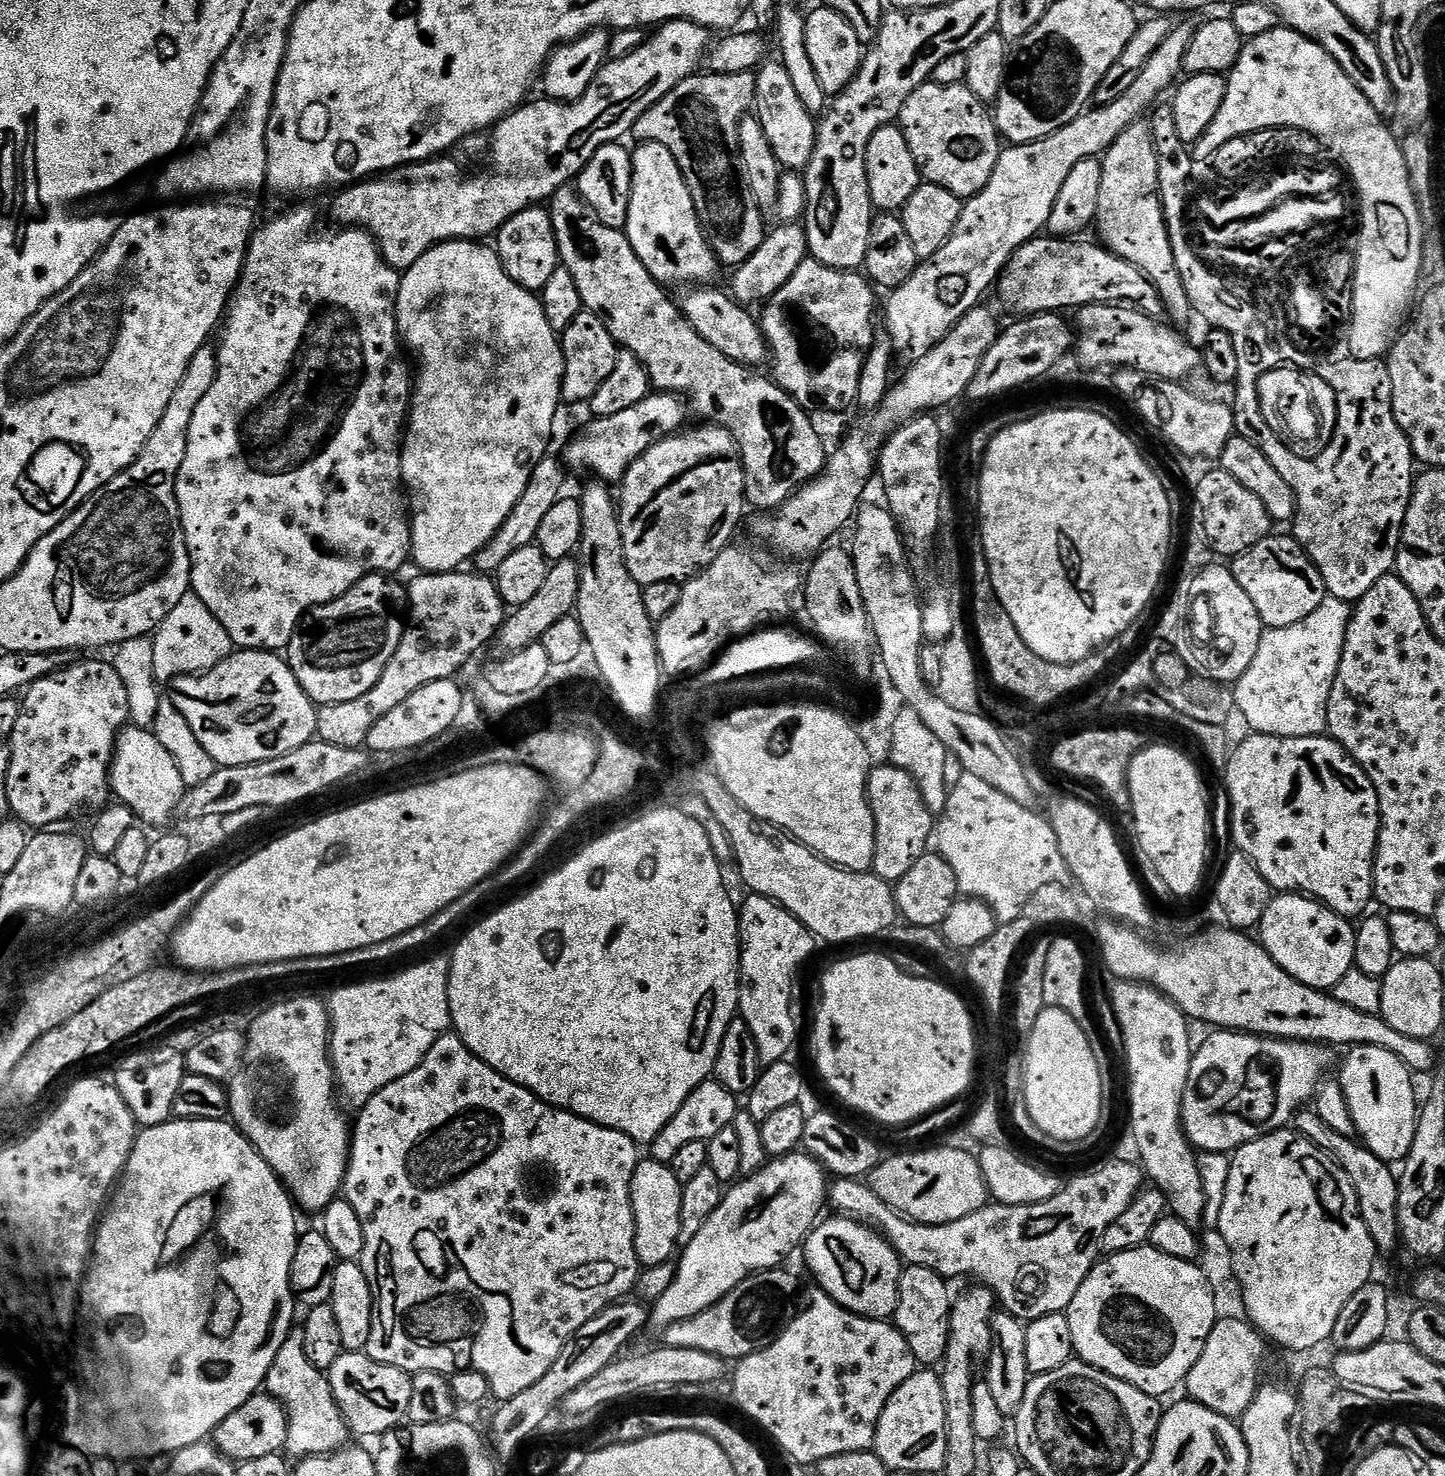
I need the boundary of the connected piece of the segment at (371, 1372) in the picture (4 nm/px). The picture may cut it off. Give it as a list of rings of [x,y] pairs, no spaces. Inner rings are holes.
[[[345,1351],[336,1359],[330,1372],[332,1393],[340,1406],[343,1419],[351,1427],[353,1424],[364,1432],[388,1432],[391,1428],[399,1429],[412,1408],[412,1400],[414,1404],[417,1399],[417,1385],[413,1377],[408,1377],[402,1369],[395,1368],[392,1364],[383,1364],[380,1360],[371,1360],[364,1355],[368,1354],[363,1351]]]

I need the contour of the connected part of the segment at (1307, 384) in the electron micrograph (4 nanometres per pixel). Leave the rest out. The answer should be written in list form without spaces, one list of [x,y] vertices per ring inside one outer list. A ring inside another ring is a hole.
[[[1281,366],[1266,373],[1257,384],[1258,398],[1262,406],[1262,414],[1266,414],[1266,422],[1270,430],[1294,454],[1307,460],[1313,460],[1330,442],[1336,433],[1336,392],[1312,370],[1303,372],[1299,366]]]

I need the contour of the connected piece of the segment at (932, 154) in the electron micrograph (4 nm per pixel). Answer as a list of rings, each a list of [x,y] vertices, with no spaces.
[[[929,82],[914,90],[900,111],[898,126],[906,134],[906,142],[910,142],[910,154],[914,154],[921,177],[929,184],[950,190],[950,194],[959,196],[964,202],[977,196],[986,182],[990,182],[990,174],[994,174],[994,166],[1002,151],[1002,137],[996,131],[993,113],[984,108],[987,108],[985,101],[979,100],[964,84],[942,86]]]

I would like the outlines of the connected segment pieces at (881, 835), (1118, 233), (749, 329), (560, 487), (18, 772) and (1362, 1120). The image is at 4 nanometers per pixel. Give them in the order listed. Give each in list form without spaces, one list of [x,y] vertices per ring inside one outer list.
[[[890,762],[869,771],[868,805],[872,807],[876,823],[876,849],[871,871],[889,882],[901,880],[910,866],[929,851],[934,840],[934,814],[926,806],[914,778]]]
[[[1147,123],[1131,124],[1108,148],[1102,156],[1102,187],[1098,190],[1098,210],[1095,223],[1100,224],[1100,236],[1105,248],[1113,252],[1118,258],[1126,258],[1126,262],[1134,262],[1138,270],[1142,270],[1155,287],[1159,290],[1169,315],[1177,320],[1177,325],[1184,324],[1194,316],[1192,303],[1186,294],[1182,276],[1174,262],[1174,253],[1171,250],[1170,234],[1167,233],[1166,218],[1163,214],[1163,203],[1159,192],[1159,158],[1153,140],[1153,129]]]
[[[696,286],[688,292],[682,299],[682,311],[685,318],[714,346],[714,350],[722,350],[726,358],[737,360],[739,364],[745,366],[760,366],[769,359],[768,342],[764,339],[764,331],[760,329],[759,319],[755,315],[751,316],[749,309],[745,305],[737,302],[727,291],[719,292],[716,286]]]
[[[549,454],[537,464],[518,506],[508,515],[506,522],[496,532],[492,541],[482,551],[476,553],[474,564],[481,573],[494,574],[502,566],[502,562],[506,562],[506,558],[514,554],[514,550],[522,550],[522,546],[536,544],[538,528],[545,521],[546,514],[550,514],[553,506],[565,495],[564,472],[566,473],[566,468],[561,461],[560,465],[554,456]]]
[[[84,660],[81,664],[73,662],[68,667],[59,668],[57,672],[52,672],[48,676],[35,680],[32,684],[28,685],[22,696],[18,726],[14,726],[10,741],[12,761],[10,762],[10,770],[8,771],[8,808],[27,824],[30,829],[48,830],[53,826],[59,825],[56,824],[59,820],[70,819],[75,812],[82,811],[87,804],[107,805],[109,803],[108,794],[110,795],[110,773],[112,771],[113,757],[117,754],[117,741],[129,723],[131,717],[130,706],[131,698],[127,686],[118,674],[115,663],[109,661],[108,664],[104,660]]]
[[[1361,1044],[1353,1047],[1344,1060],[1338,1079],[1354,1118],[1356,1136],[1387,1164],[1395,1165],[1408,1156],[1416,1133],[1418,1099],[1412,1085],[1413,1073],[1390,1050]]]

